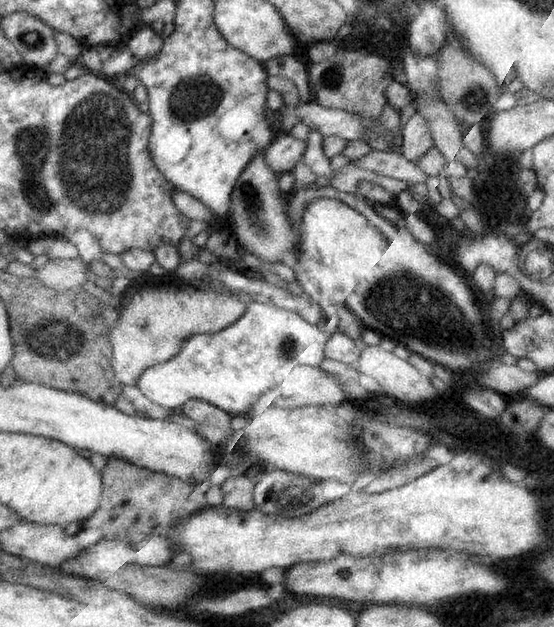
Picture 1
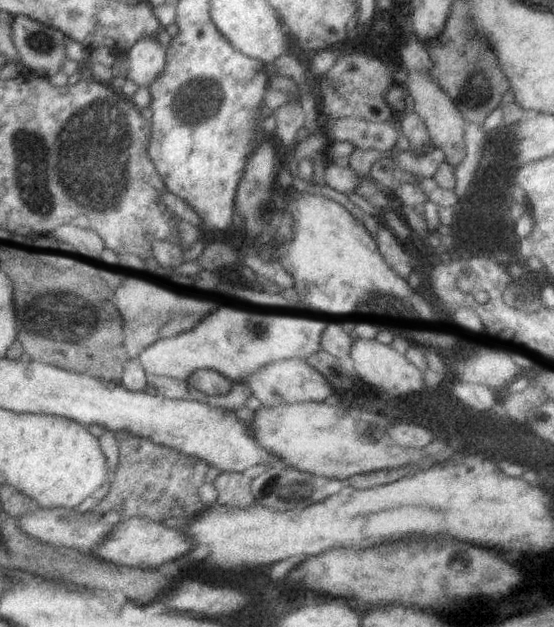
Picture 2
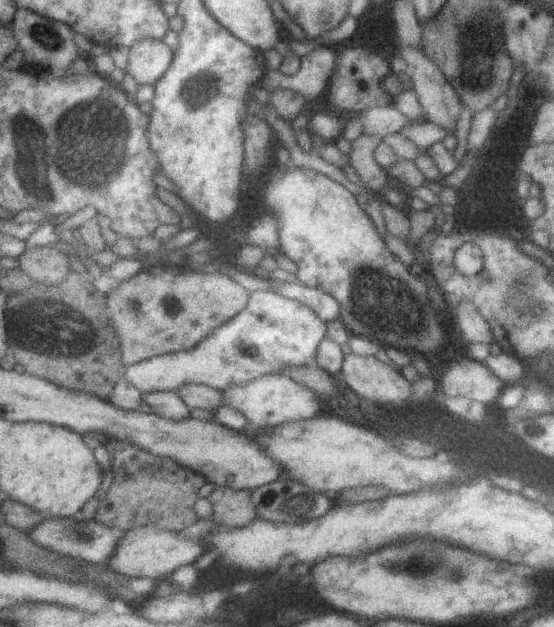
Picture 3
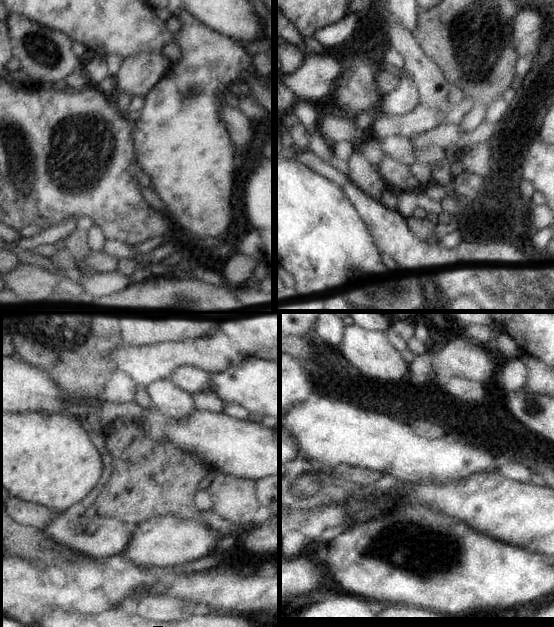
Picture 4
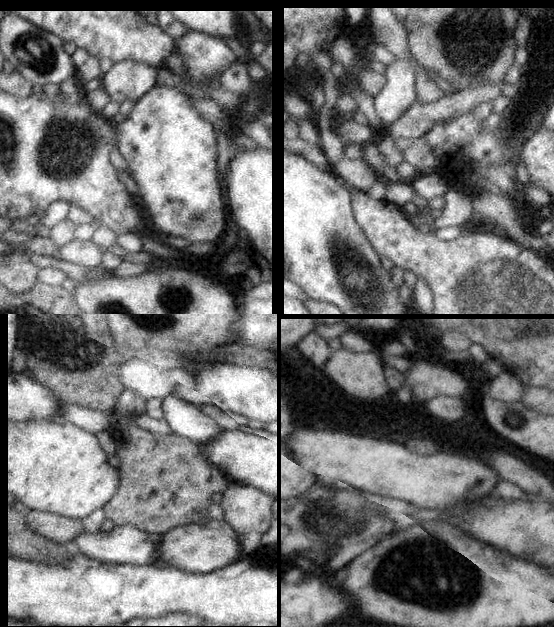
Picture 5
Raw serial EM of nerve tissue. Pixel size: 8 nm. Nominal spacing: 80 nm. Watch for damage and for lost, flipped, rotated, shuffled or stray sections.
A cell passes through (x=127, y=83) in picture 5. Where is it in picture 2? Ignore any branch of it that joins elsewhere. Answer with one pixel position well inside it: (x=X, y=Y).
(x=147, y=58)

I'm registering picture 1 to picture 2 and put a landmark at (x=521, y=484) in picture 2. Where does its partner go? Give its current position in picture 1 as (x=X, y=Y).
(x=525, y=489)

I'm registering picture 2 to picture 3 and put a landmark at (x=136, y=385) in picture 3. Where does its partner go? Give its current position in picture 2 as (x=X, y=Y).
(x=140, y=370)

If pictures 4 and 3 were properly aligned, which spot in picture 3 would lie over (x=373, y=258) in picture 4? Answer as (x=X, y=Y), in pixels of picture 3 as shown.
(x=372, y=244)

